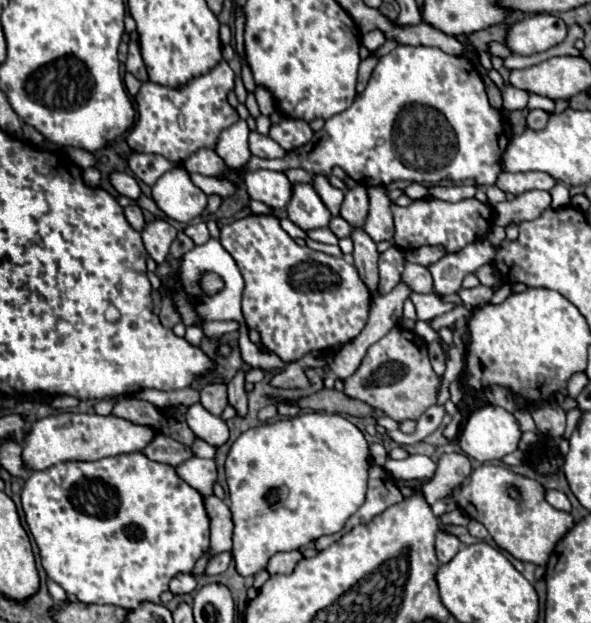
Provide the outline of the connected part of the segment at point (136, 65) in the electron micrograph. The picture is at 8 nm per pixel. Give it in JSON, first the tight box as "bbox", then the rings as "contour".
{"bbox":[126,42,148,82],"contour":[[[130,42],[130,44],[128,44],[126,70],[128,70],[130,74],[134,74],[140,82],[146,82],[146,80],[148,80],[146,64],[144,64],[144,60],[142,60],[142,54],[140,54],[140,44],[138,44],[138,42]]]}

